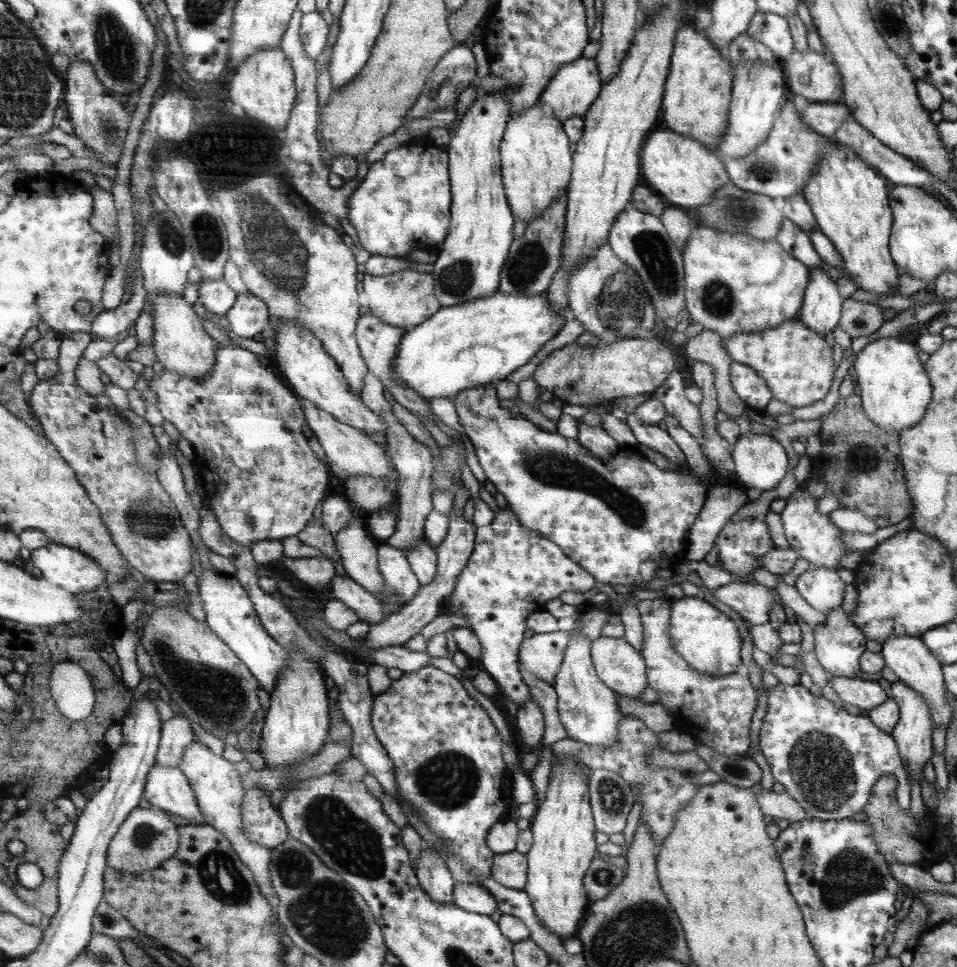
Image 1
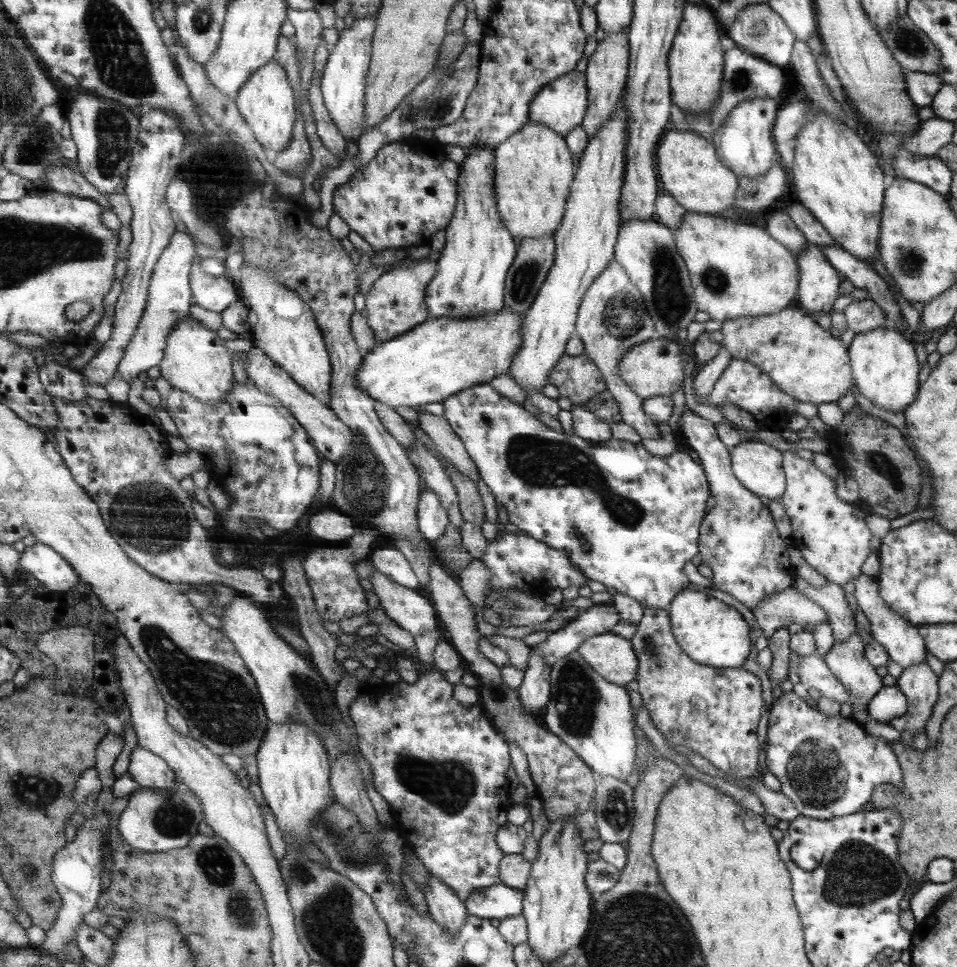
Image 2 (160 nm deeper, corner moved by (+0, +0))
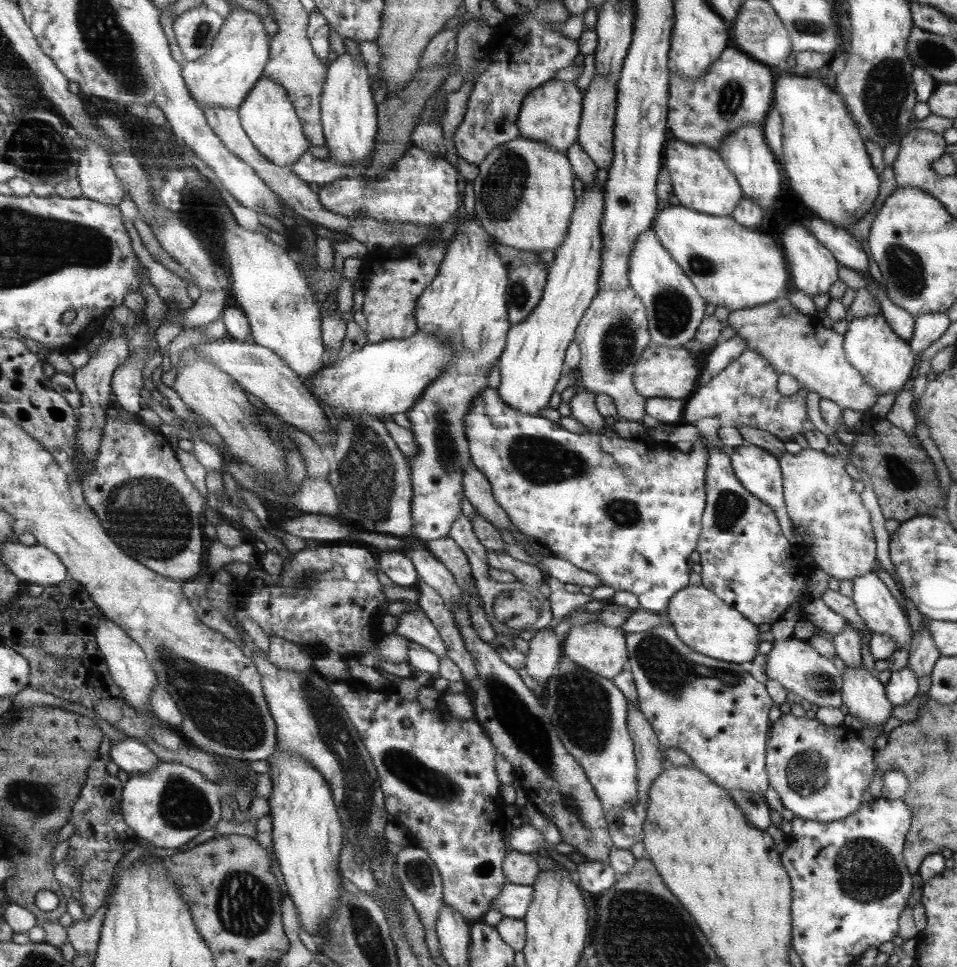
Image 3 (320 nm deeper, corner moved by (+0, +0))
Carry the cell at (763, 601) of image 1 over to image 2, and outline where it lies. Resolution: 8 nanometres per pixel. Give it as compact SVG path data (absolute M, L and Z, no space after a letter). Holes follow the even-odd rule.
M794 588L765 597L751 612L767 639L778 628L787 627L791 622L814 626L828 620L823 608L801 596Z

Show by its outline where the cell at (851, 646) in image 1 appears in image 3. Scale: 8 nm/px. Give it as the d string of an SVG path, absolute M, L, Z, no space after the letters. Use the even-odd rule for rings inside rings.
M863 666L845 669L840 695L848 713L864 728L883 726L891 716L891 701L885 696L883 685Z

